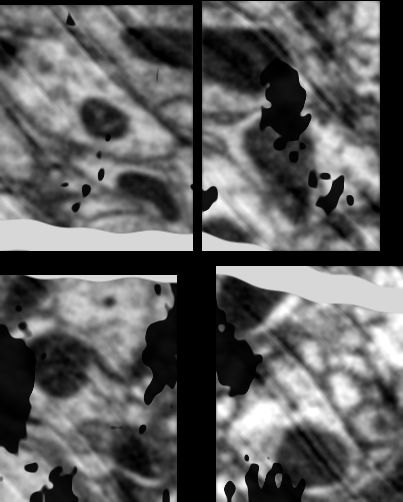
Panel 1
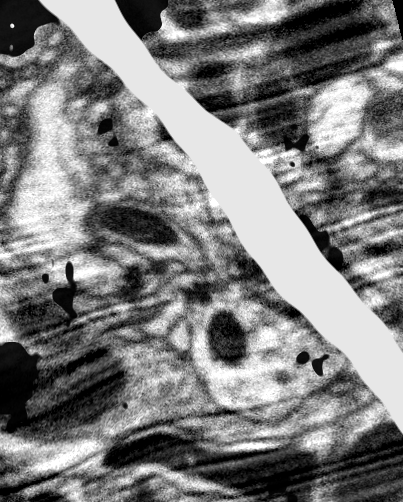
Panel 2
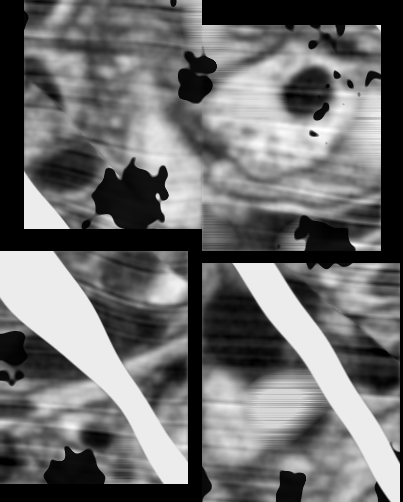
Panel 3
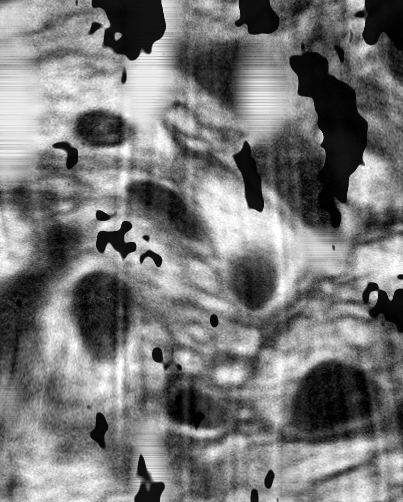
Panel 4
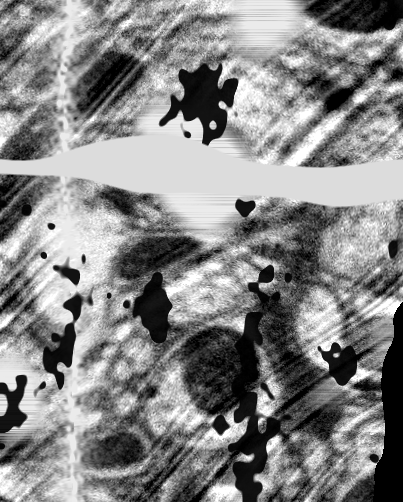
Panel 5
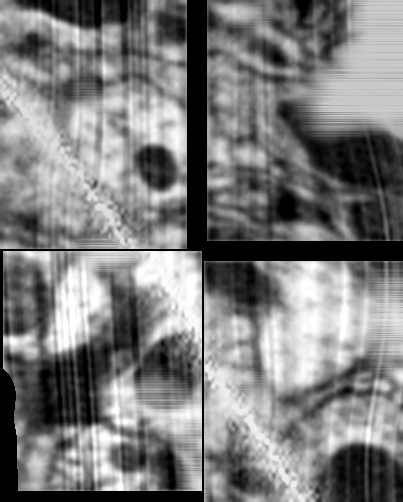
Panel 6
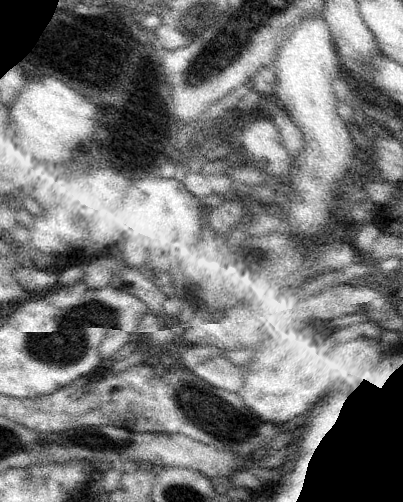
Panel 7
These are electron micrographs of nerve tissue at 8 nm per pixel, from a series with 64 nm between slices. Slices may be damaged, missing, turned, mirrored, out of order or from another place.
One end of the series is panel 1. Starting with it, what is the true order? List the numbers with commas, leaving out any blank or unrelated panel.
1, 4, 5, 6, 3, 2, 7

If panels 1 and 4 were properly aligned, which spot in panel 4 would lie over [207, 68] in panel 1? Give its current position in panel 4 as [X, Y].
[206, 77]

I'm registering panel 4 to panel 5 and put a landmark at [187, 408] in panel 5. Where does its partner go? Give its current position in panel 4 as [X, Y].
[129, 358]

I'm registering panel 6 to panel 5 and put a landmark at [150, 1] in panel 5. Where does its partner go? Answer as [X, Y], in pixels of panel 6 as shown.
[276, 32]

